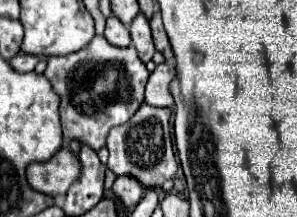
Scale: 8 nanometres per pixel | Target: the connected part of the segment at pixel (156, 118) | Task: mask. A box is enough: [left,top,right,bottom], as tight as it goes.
[108,103,178,187]

